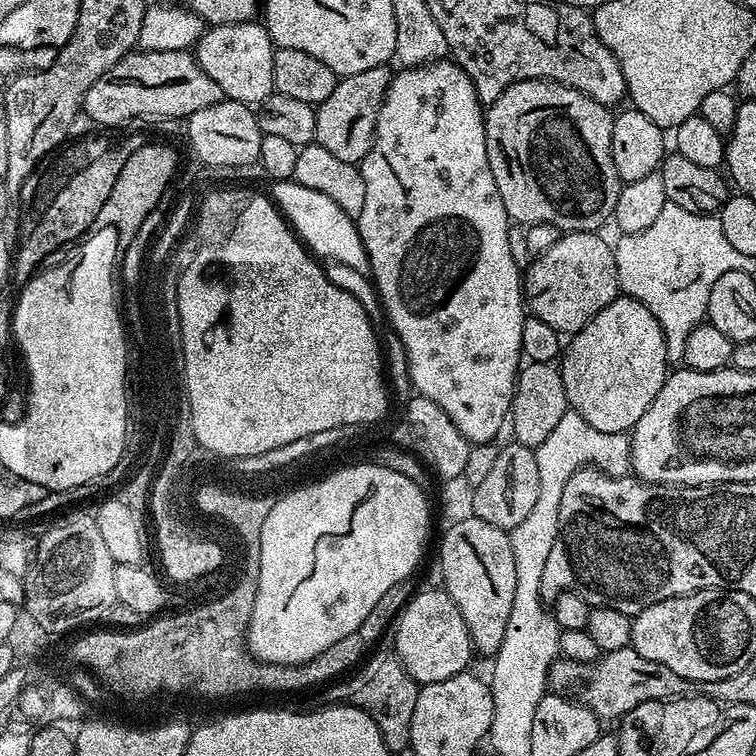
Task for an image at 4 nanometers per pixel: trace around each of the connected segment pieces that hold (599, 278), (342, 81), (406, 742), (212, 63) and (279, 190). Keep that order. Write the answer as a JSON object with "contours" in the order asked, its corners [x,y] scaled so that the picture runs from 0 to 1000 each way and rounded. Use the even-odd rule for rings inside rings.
{"contours":[[[[747,307],[742,310],[738,320],[733,320],[733,325],[728,325],[728,331],[708,340],[697,351],[690,365],[690,385],[697,411],[705,419],[722,426],[739,442],[767,439],[770,431],[775,431],[775,426],[780,426],[780,421],[786,421],[786,415],[791,415],[791,410],[802,406],[808,397],[813,397],[820,386],[811,324],[803,323],[788,307]]],[[[495,87],[495,93],[479,93],[479,98],[448,102],[437,130],[418,143],[417,189],[431,193],[431,198],[437,198],[437,204],[443,204],[451,214],[475,218],[497,184],[500,146],[508,136],[508,120],[521,99],[520,91],[516,91],[513,87]]],[[[493,861],[480,874],[479,884],[487,889],[472,888],[459,896],[455,921],[462,933],[479,937],[484,946],[495,950],[511,987],[519,996],[526,997],[542,988],[542,950],[548,950],[548,929],[553,929],[556,910],[537,881],[532,881],[522,861],[503,861]]],[[[348,30],[279,33],[259,54],[257,73],[300,131],[341,140],[362,120],[362,60]]],[[[388,237],[369,239],[364,249],[366,259],[364,263],[368,266],[372,282],[378,287],[393,313],[419,340],[439,339],[434,341],[446,349],[456,349],[479,361],[488,358],[484,325],[479,325],[472,292],[460,286],[458,278],[452,278],[452,272],[447,272],[439,263],[431,262],[431,257],[421,257],[405,246],[393,243]]]]}

